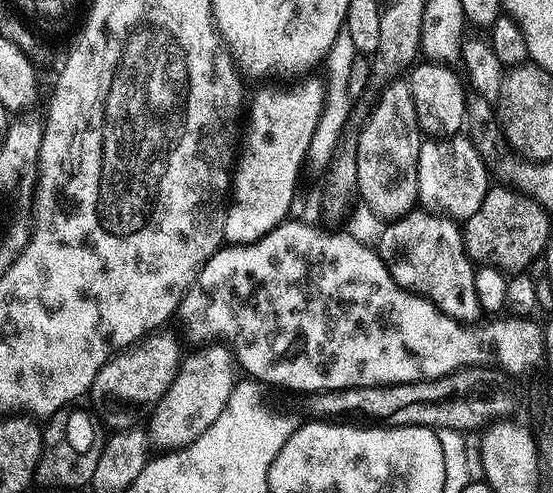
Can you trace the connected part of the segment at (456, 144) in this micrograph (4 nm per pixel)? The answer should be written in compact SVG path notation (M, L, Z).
M465 134L449 139L427 138L420 149L418 162L418 201L423 211L444 215L455 221L465 221L480 209L492 186L492 176L486 163Z

